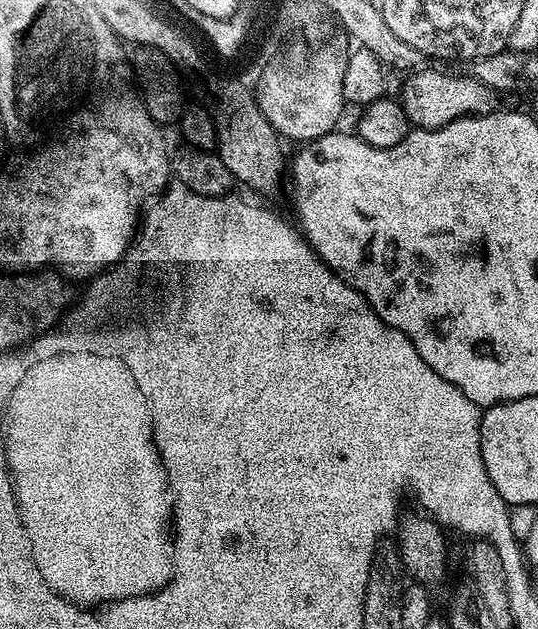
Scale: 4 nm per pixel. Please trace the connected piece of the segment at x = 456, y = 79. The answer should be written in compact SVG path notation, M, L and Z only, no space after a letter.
M424 68L408 75L404 81L401 103L410 123L420 129L437 129L457 118L488 114L494 107L493 92L471 75L449 76L432 68Z

